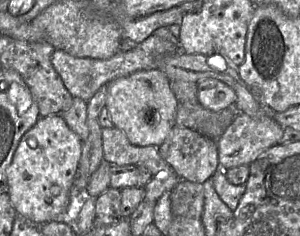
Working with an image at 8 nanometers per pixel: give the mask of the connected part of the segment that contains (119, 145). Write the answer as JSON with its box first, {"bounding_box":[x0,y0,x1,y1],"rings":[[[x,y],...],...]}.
{"bounding_box":[102,126,174,176],"rings":[[[114,126],[102,128],[104,161],[111,165],[135,165],[146,167],[152,176],[159,173],[174,173],[153,145],[132,144],[124,132]]]}

